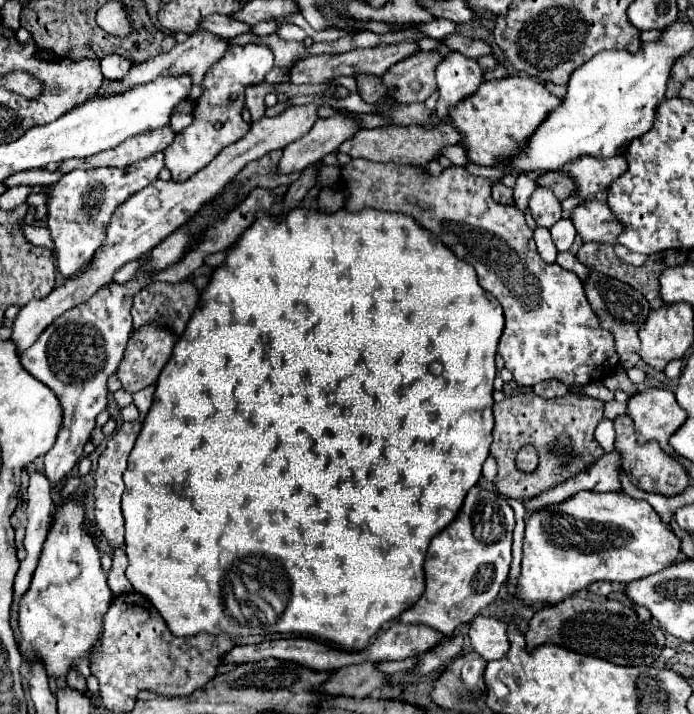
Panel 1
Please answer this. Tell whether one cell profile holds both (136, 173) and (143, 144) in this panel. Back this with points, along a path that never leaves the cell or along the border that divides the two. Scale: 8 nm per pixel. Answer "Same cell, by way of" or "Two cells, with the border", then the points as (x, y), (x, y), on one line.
Two cells, with the border (64, 174), (75, 170), (90, 170), (104, 167), (123, 169), (136, 161), (147, 159), (154, 153), (164, 152)

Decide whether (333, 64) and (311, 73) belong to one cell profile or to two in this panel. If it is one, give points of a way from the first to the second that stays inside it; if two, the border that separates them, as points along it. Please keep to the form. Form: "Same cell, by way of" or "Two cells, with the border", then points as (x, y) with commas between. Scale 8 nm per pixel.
Same cell, by way of (322, 68)

